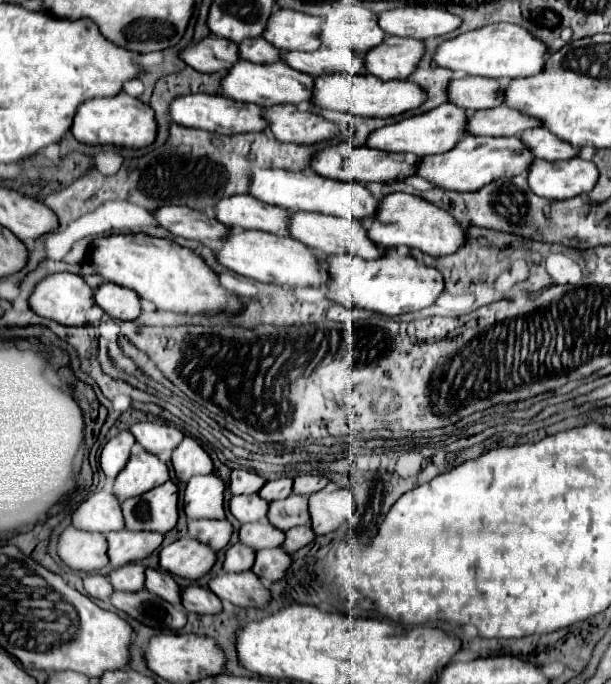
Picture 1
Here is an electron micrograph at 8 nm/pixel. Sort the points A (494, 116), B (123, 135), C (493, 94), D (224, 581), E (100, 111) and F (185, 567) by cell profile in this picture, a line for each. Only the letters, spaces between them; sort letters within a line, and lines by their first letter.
A
B E
C
D
F

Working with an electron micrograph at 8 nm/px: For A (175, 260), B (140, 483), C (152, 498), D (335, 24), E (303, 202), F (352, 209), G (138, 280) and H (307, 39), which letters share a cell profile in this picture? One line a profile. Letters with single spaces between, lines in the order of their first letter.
A G
B
C
D
E F
H

